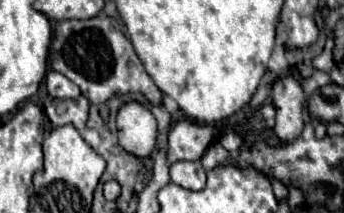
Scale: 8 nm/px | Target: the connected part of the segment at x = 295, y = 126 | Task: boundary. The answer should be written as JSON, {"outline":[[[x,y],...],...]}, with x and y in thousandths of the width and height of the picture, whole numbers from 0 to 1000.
{"outline":[[[834,352],[794,390],[788,427],[794,493],[805,512],[805,587],[799,624],[823,662],[852,662],[881,606],[881,531],[887,531],[887,437],[863,362]]]}

